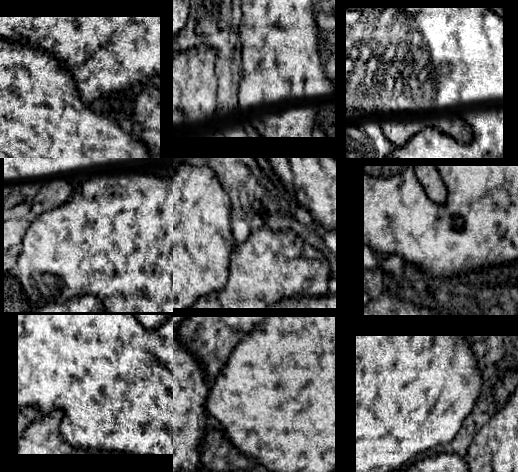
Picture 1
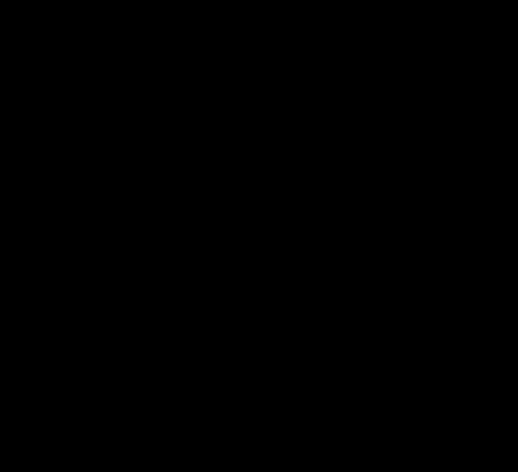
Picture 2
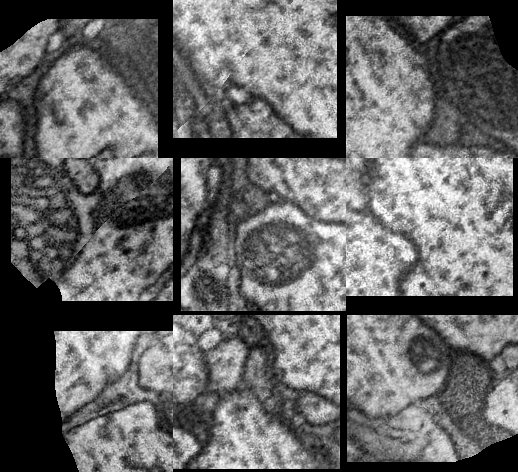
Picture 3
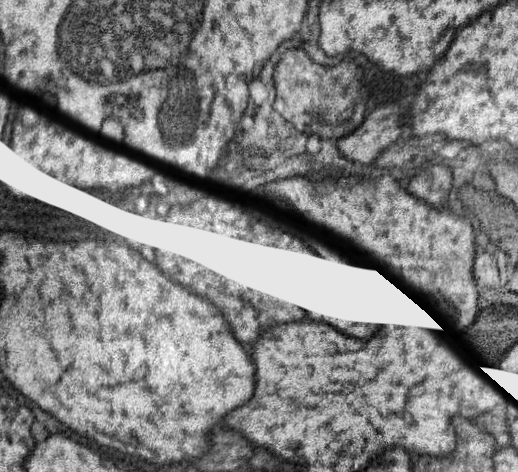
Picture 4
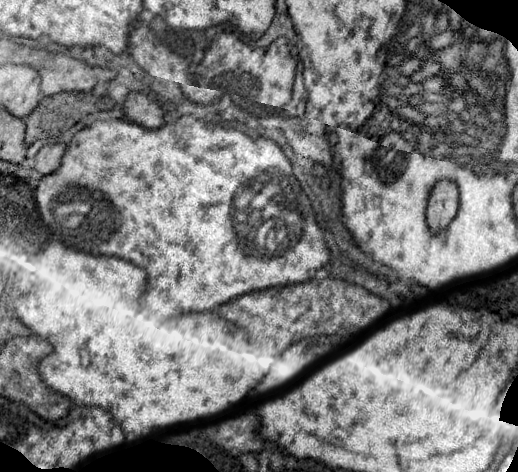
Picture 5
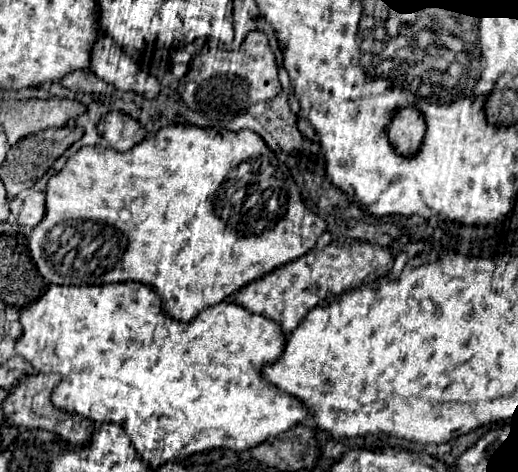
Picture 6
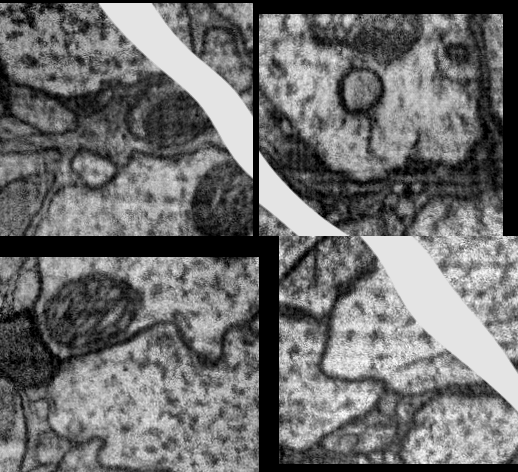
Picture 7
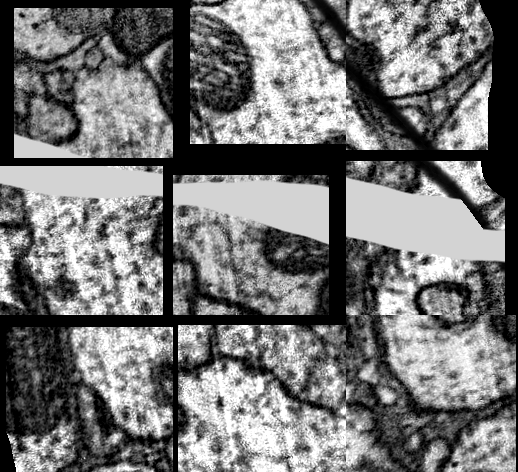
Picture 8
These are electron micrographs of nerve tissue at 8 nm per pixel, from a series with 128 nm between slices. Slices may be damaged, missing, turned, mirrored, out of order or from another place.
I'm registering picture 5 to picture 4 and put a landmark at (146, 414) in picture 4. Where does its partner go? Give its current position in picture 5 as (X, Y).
(300, 425)

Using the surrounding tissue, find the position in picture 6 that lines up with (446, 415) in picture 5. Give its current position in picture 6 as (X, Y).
(463, 377)

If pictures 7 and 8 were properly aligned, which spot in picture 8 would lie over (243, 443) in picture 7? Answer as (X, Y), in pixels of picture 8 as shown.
(75, 290)

